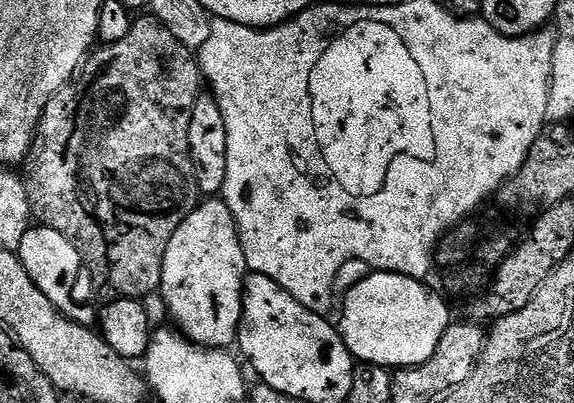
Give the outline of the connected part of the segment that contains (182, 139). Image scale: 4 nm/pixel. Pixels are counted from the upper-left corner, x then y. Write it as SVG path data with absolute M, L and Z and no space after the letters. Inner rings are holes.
M146 16L133 19L130 31L124 39L103 45L100 48L102 50L95 49L81 67L80 77L67 82L63 90L52 96L48 108L44 108L44 116L38 125L38 135L34 137L30 154L24 163L26 169L24 181L31 215L41 225L60 232L60 236L64 236L73 246L77 246L87 275L90 273L96 281L103 282L110 290L115 290L113 293L119 298L139 300L144 299L149 293L160 290L164 272L164 252L168 252L168 244L172 241L172 236L176 236L176 228L180 228L180 224L188 220L188 216L198 207L200 201L196 172L188 144L188 124L192 124L192 108L204 86L202 67L195 51L180 44L180 40L176 40L176 36L172 36L172 32L168 32L168 28L164 28L164 24L157 18L142 17Z

